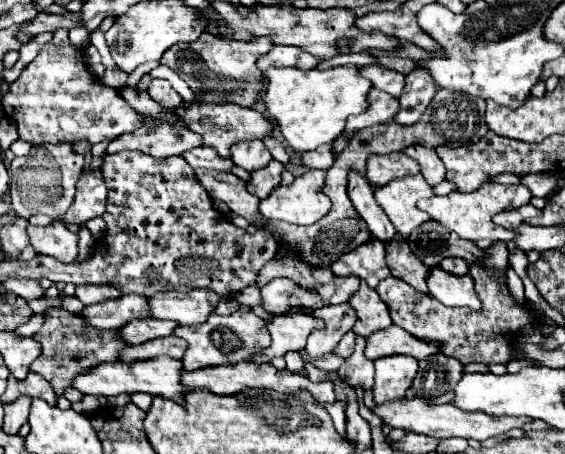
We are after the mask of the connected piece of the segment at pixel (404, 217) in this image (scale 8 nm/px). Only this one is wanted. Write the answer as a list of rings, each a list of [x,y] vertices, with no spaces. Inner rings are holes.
[[[422,174],[406,176],[382,188],[376,188],[374,196],[388,214],[388,218],[392,220],[392,224],[396,226],[396,230],[404,236],[408,236],[416,226],[420,226],[430,218],[430,214],[416,208],[416,202],[420,198],[434,196],[432,186],[428,186]]]

